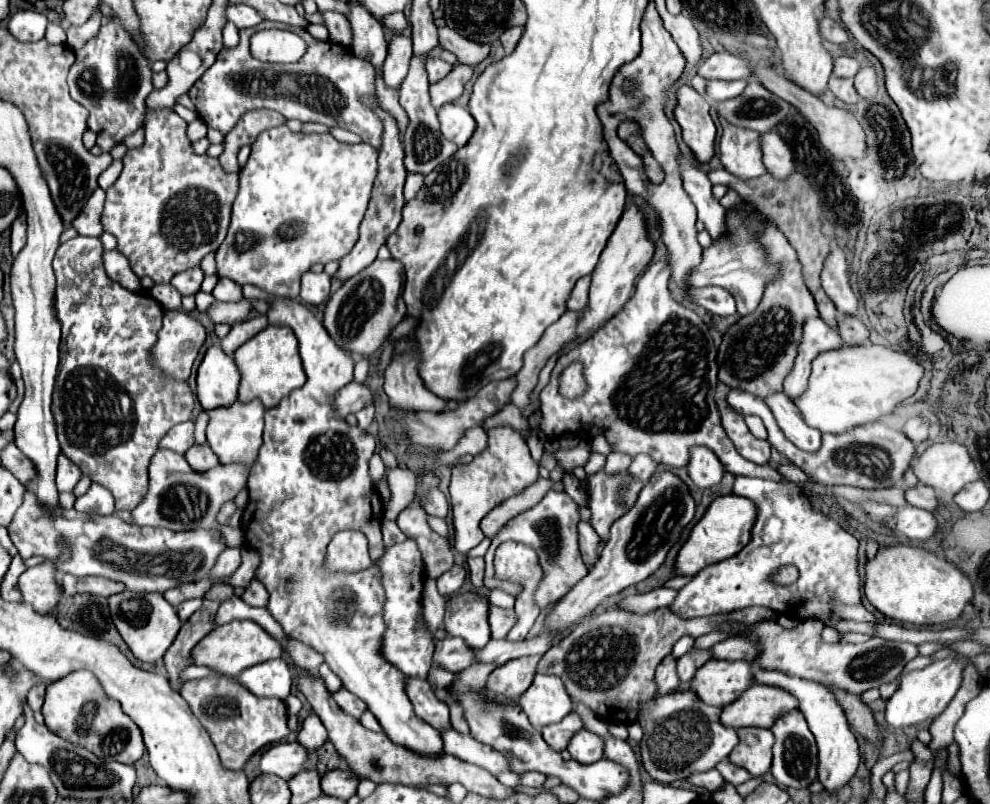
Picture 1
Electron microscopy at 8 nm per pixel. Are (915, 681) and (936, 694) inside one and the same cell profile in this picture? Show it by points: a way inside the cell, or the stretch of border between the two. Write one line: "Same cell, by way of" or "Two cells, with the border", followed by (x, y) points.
Same cell, by way of (925, 691)

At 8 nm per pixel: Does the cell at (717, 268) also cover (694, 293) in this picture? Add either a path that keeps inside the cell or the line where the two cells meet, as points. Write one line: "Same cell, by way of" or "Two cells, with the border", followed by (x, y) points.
Two cells, with the border (689, 287), (720, 287), (723, 288), (725, 291), (731, 292), (732, 296), (734, 297), (734, 300), (736, 301), (738, 313)

